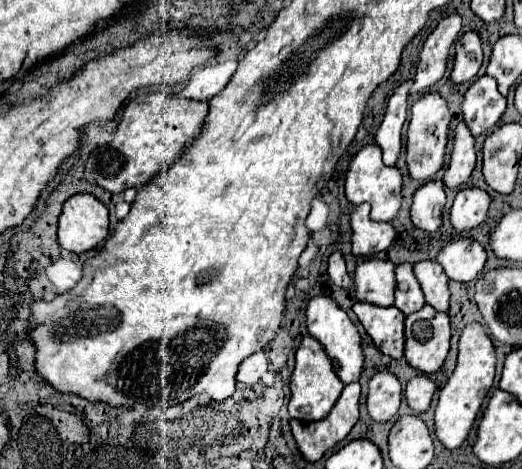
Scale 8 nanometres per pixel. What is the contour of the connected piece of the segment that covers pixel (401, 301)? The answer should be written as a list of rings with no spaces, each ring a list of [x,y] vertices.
[[[399,264],[395,274],[397,274],[397,290],[393,306],[397,306],[405,316],[421,310],[425,306],[425,298],[413,274],[413,264]]]

